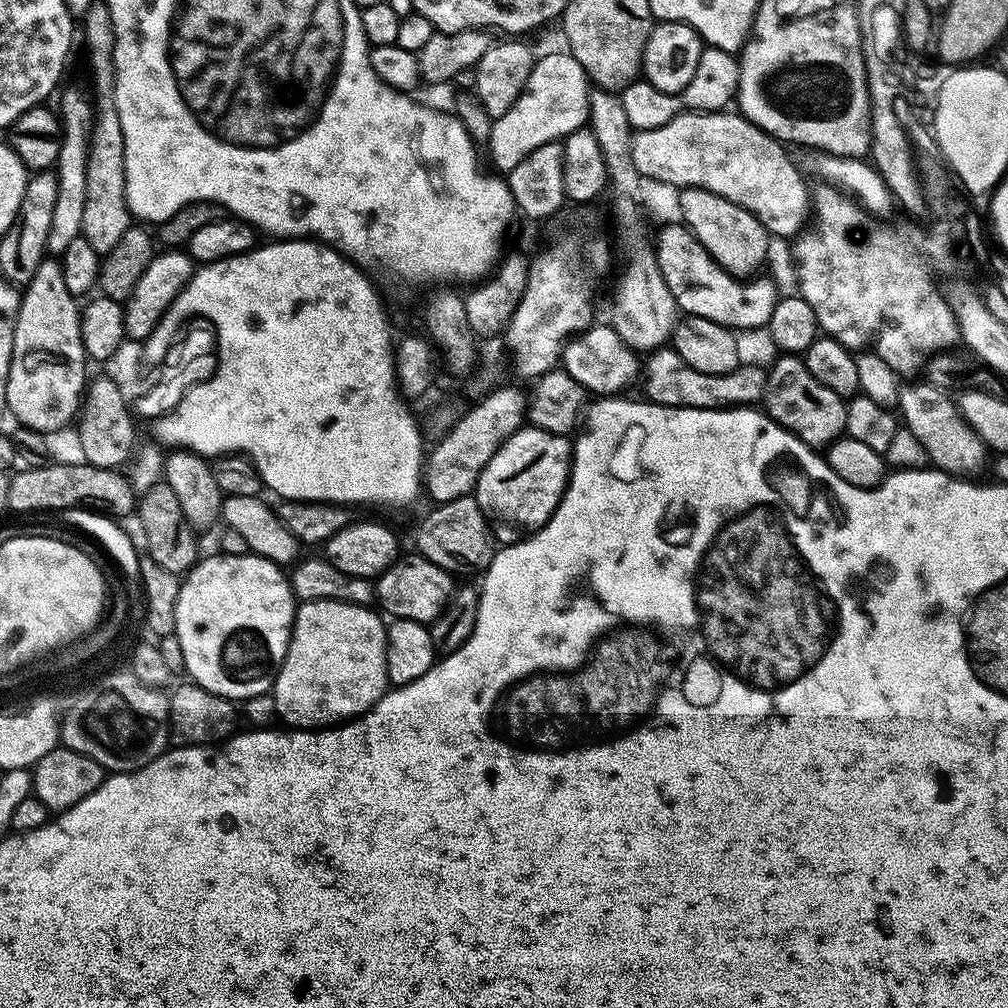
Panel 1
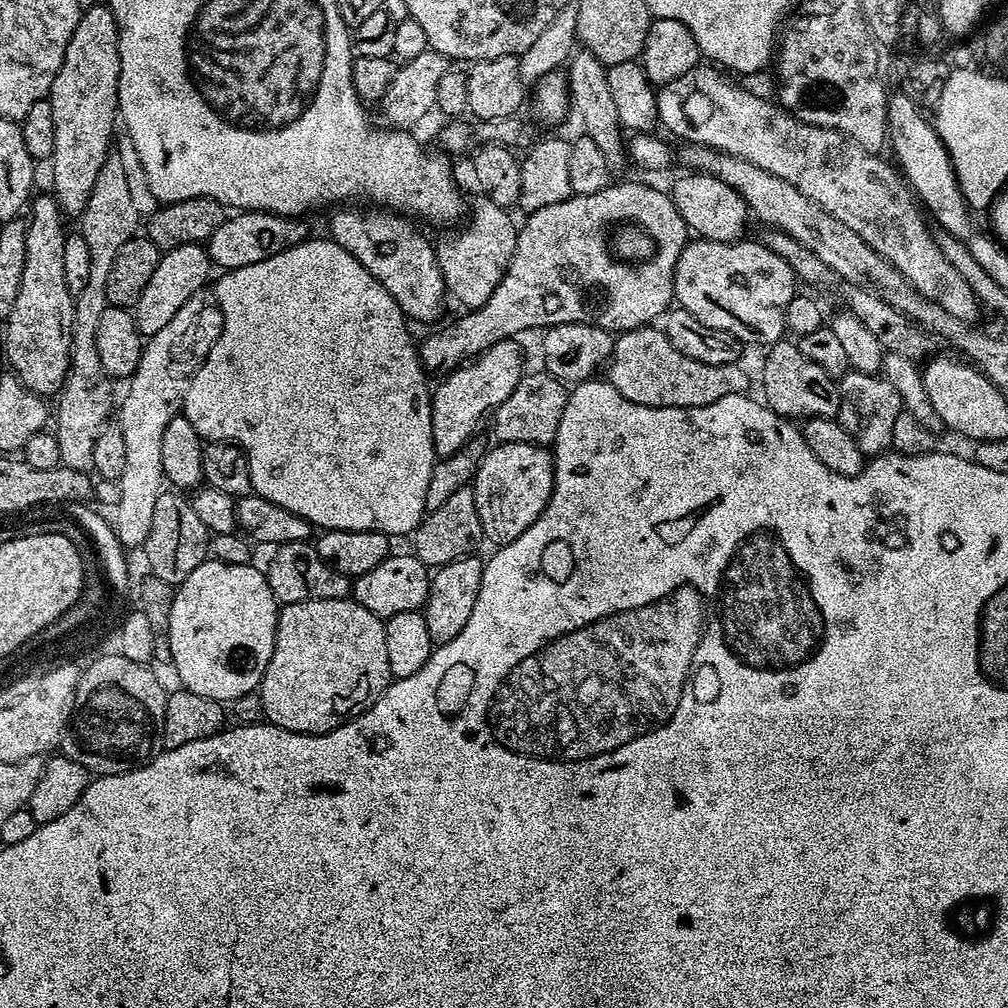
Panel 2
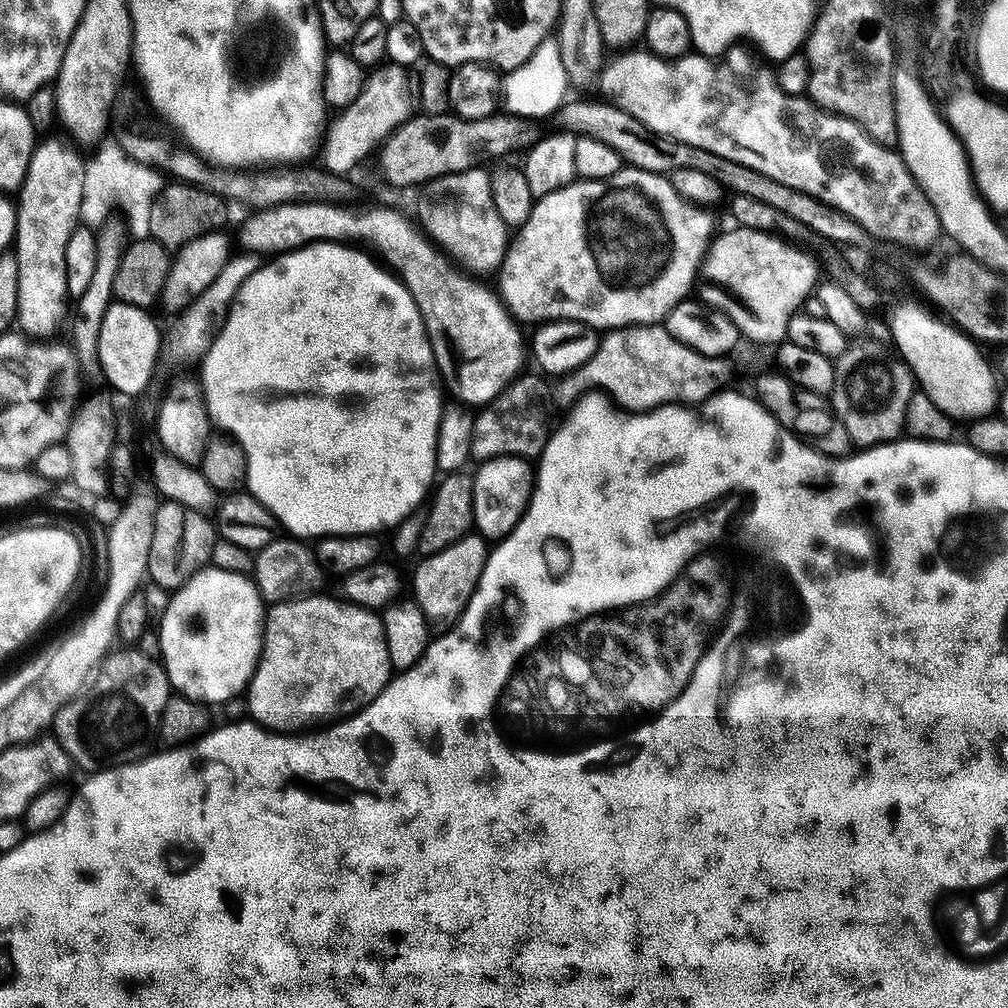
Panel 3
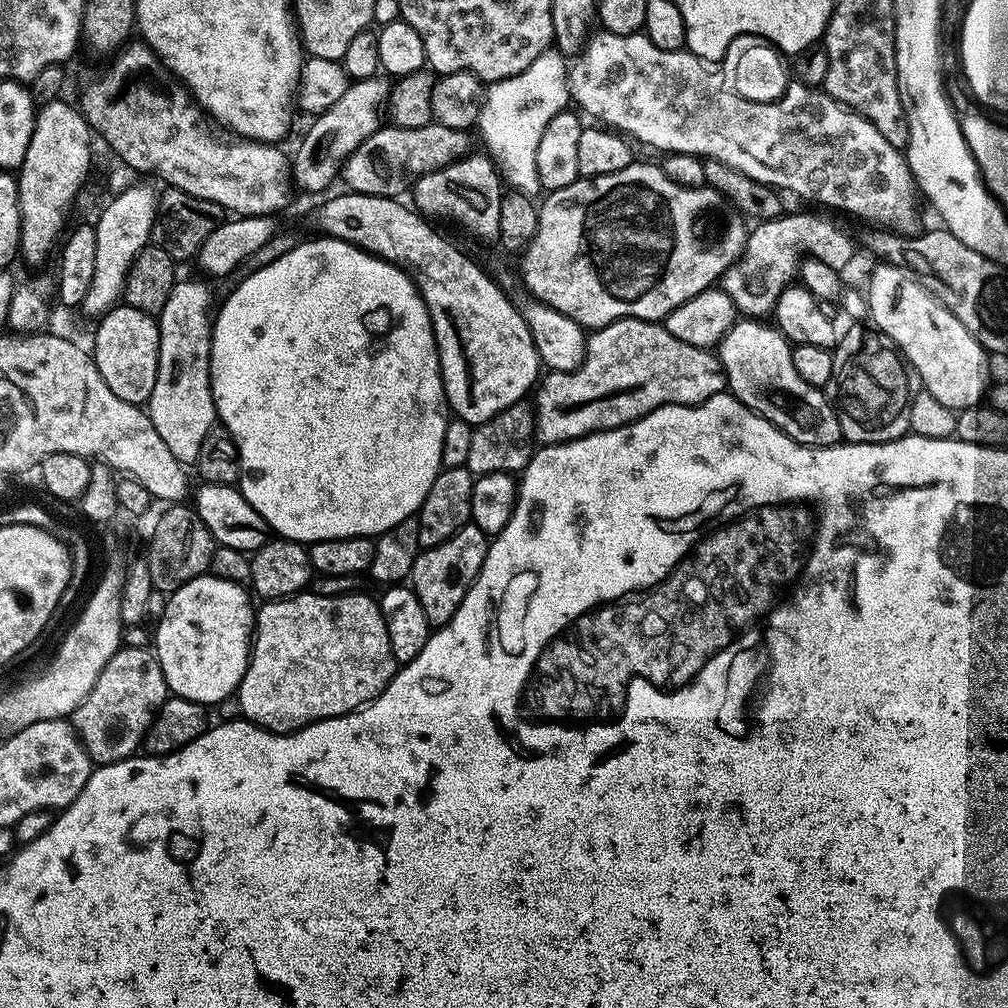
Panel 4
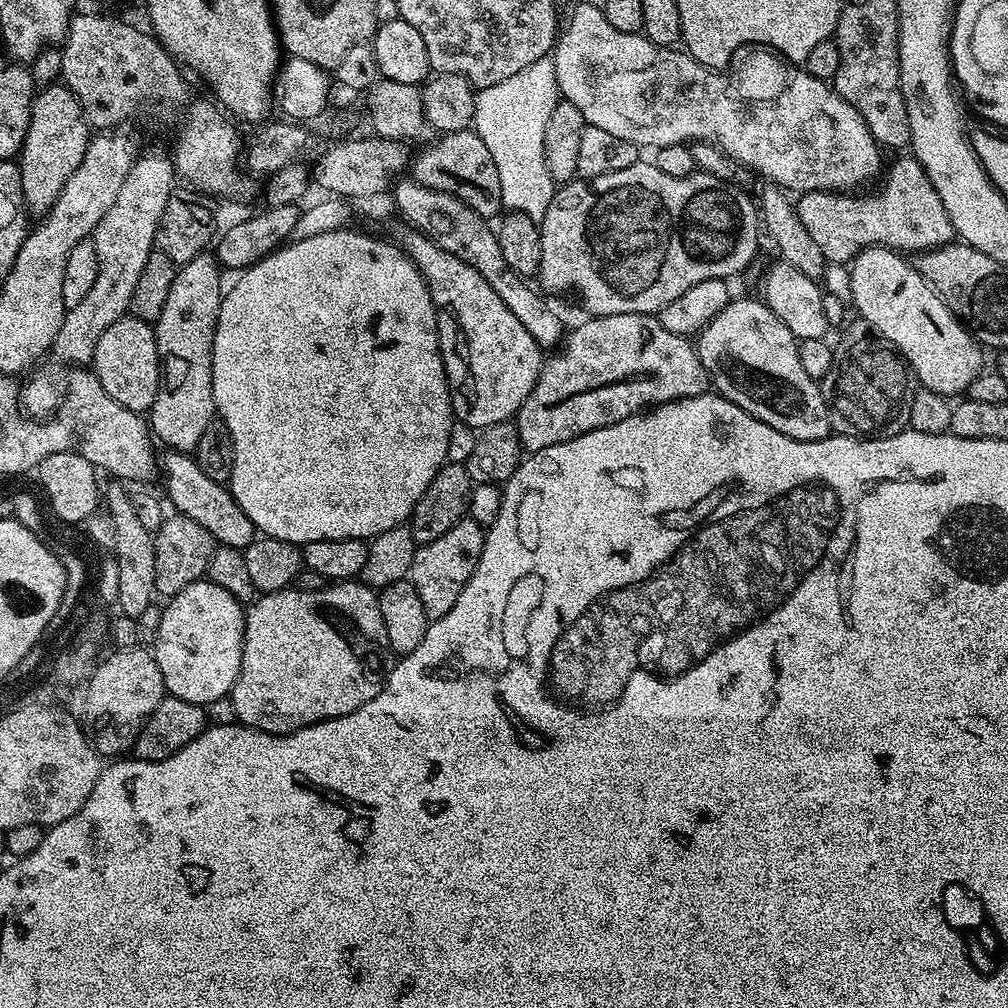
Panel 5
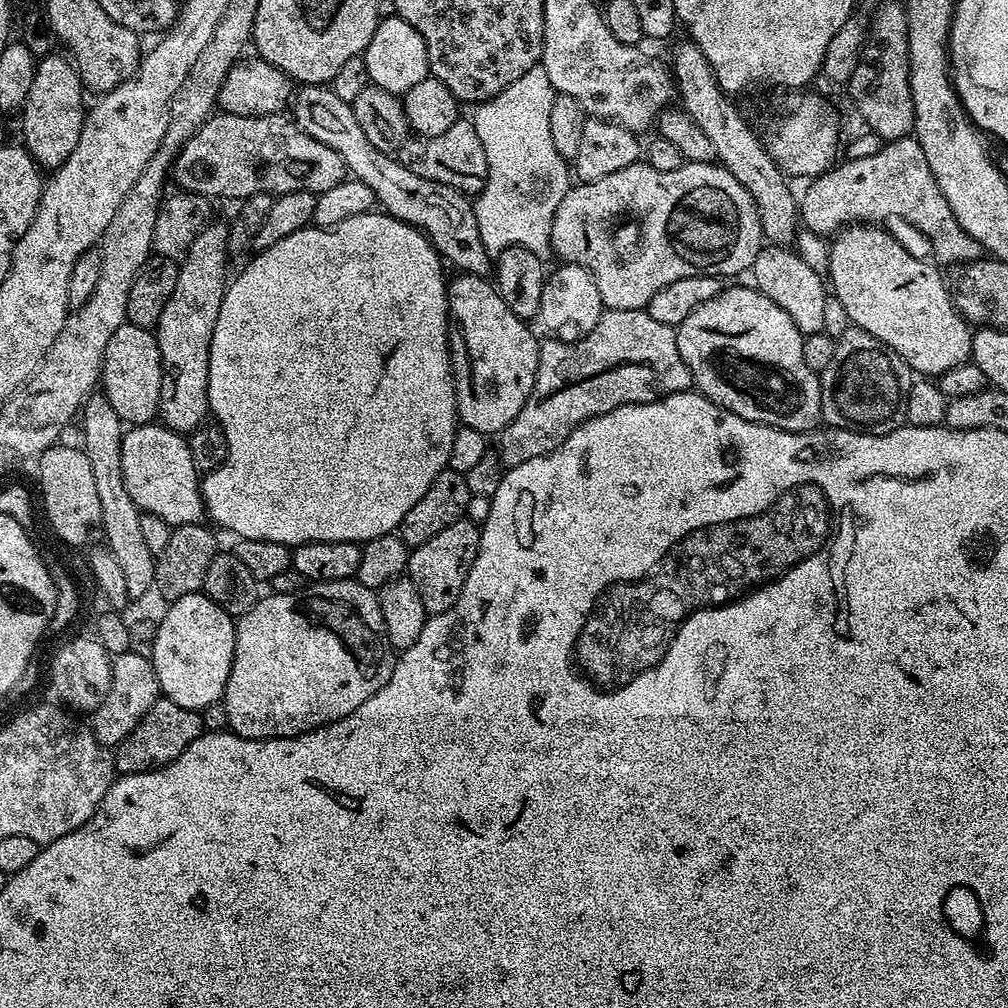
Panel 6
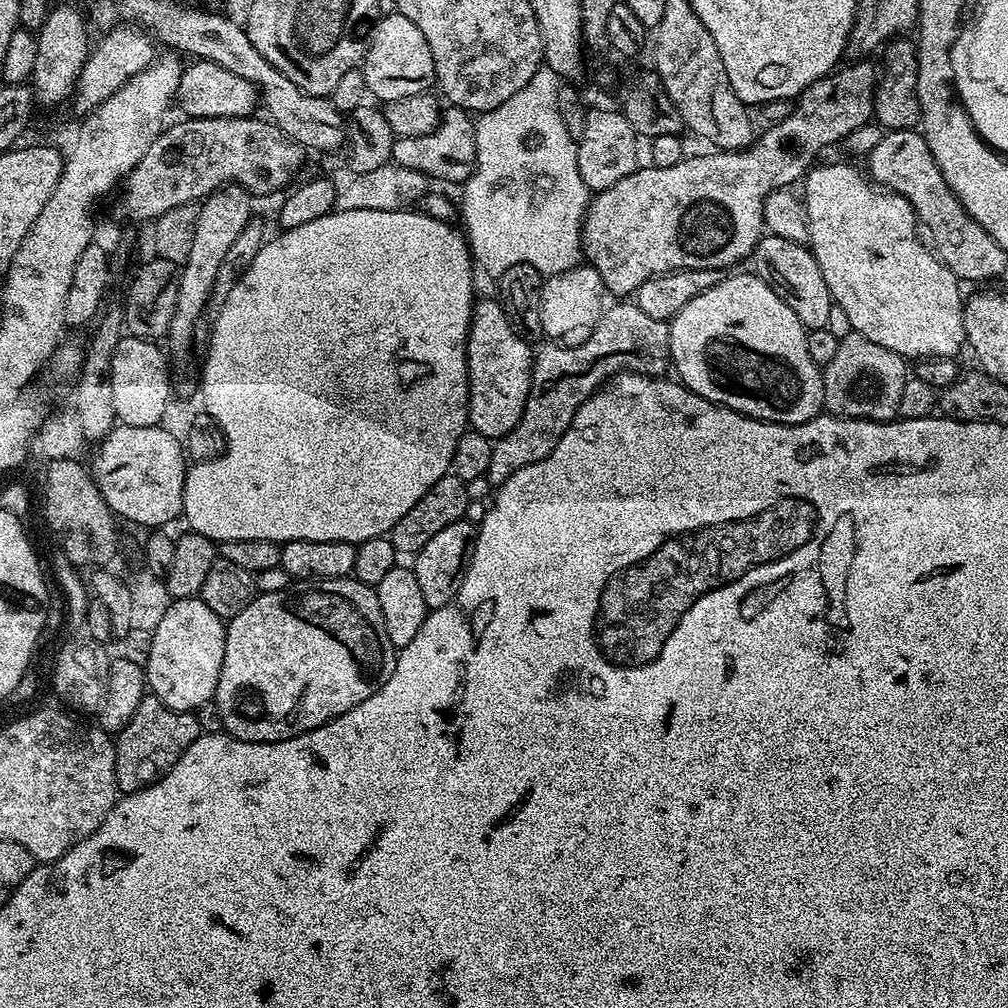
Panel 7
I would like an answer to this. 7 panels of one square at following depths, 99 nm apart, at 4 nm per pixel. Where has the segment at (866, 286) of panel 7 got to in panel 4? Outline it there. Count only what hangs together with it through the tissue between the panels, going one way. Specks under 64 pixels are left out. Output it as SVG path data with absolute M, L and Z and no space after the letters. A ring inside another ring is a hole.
M887 262L875 266L866 287L870 320L893 340L889 341L910 365L915 379L917 376L924 383L921 384L923 391L953 410L977 407L983 396L985 399L990 384L989 353L971 336L966 326L962 326L962 322L958 322L958 318L954 318L954 314L950 314L950 310L946 310L905 269Z

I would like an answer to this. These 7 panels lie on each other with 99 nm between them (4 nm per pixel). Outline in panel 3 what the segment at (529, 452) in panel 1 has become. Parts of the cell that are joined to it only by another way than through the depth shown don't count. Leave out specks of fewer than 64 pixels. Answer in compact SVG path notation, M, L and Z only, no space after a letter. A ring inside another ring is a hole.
M500 456L483 461L472 476L474 486L475 531L489 542L499 542L518 526L522 514L528 509L534 487L534 468L521 456Z

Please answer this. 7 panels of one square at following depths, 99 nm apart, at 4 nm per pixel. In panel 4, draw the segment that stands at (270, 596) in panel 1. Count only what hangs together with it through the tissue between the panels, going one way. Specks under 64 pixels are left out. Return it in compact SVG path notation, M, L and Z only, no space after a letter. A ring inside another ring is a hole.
M211 574L195 576L193 580L182 585L177 592L171 593L171 595L168 596L168 604L164 608L164 612L161 616L158 617L157 624L160 625L157 626L156 630L154 628L154 655L156 661L162 666L162 674L166 678L168 690L171 695L182 696L187 700L193 700L205 706L215 706L219 704L221 700L233 695L233 693L239 689L242 678L248 669L248 658L254 635L254 604L248 601L248 596L250 597L250 592L245 585L235 584L234 582L223 580Z

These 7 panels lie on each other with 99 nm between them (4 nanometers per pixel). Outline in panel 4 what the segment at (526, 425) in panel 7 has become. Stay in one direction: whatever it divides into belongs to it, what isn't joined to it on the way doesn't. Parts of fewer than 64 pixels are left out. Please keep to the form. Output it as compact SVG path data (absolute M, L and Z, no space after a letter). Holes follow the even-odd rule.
M615 320L613 324L595 329L587 337L584 361L577 368L572 372L549 371L547 375L534 392L535 439L544 446L564 444L605 428L621 428L664 404L701 404L725 391L728 383L715 351L674 338L663 323L654 320Z

